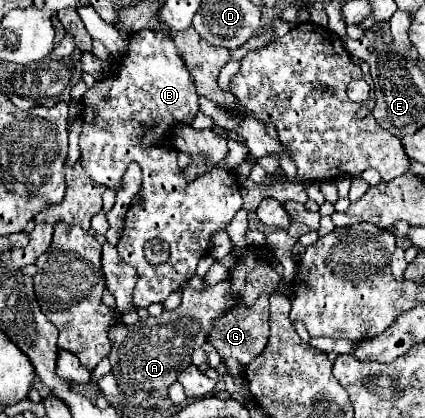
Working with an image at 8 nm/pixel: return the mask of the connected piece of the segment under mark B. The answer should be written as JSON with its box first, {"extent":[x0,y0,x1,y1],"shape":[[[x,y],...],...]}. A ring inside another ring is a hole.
{"extent":[80,31,242,309],"shape":[[[138,31],[130,37],[128,49],[120,61],[118,73],[96,81],[92,89],[88,89],[82,97],[82,119],[84,129],[80,135],[80,149],[82,149],[82,165],[88,177],[108,189],[118,189],[122,183],[122,175],[126,167],[136,161],[142,167],[144,183],[140,193],[134,197],[132,207],[126,213],[124,231],[118,241],[120,257],[130,263],[138,273],[138,283],[134,287],[134,305],[138,309],[148,309],[152,303],[164,303],[164,299],[180,289],[196,271],[198,259],[206,255],[208,241],[216,231],[226,229],[232,217],[242,209],[242,195],[238,191],[236,177],[226,169],[214,169],[200,179],[186,181],[180,167],[176,165],[178,151],[168,149],[162,145],[162,139],[168,135],[170,127],[180,121],[190,121],[198,113],[198,95],[196,85],[180,59],[174,41],[164,31]],[[150,239],[162,239],[170,247],[170,257],[162,265],[150,265],[144,257],[144,245]]]}

